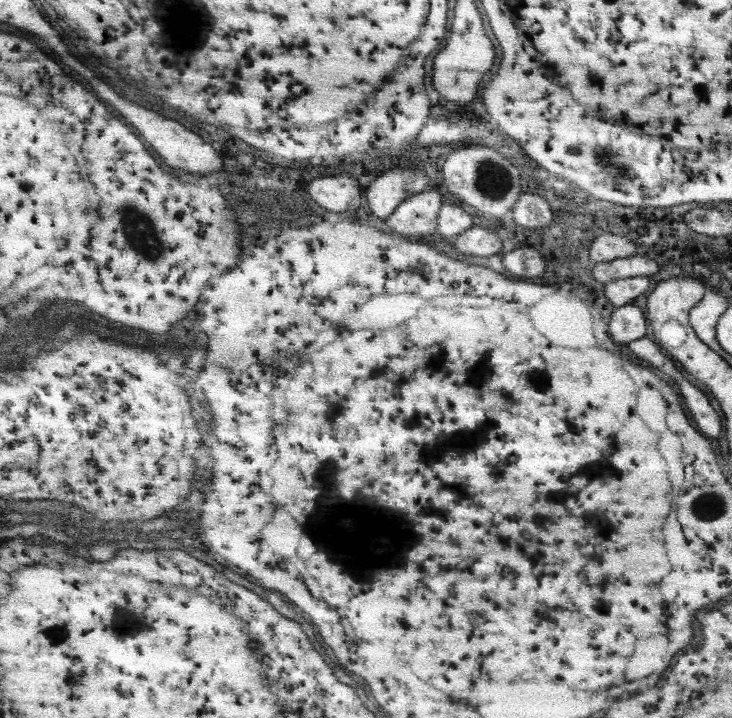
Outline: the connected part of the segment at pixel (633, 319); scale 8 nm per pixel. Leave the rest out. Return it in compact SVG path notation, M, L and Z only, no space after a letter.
M629 303L611 312L611 322L607 326L609 326L609 336L621 344L645 336L647 330L641 310Z

